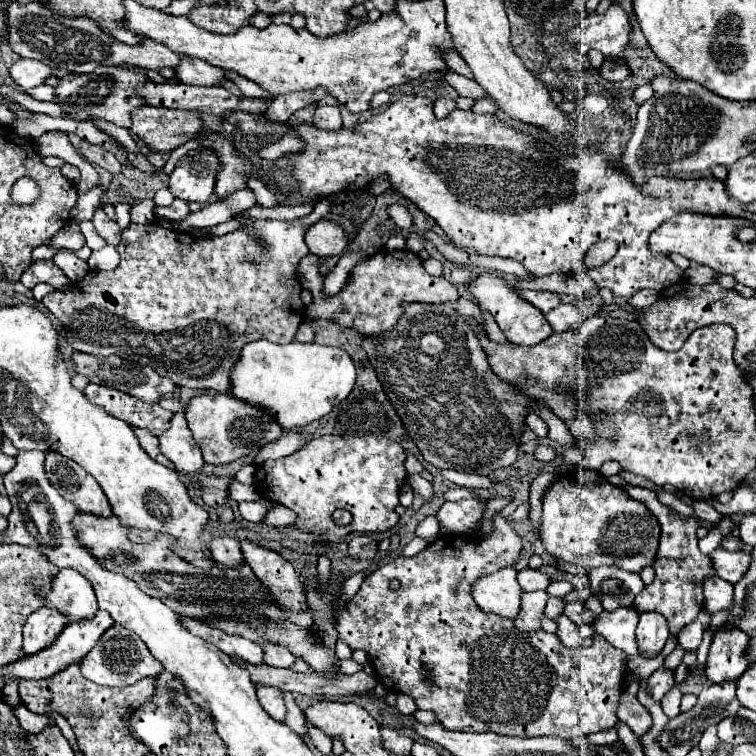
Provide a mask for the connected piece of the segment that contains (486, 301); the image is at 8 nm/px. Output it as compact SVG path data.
M498 273L478 275L474 281L468 283L468 291L470 291L472 299L476 299L478 307L486 309L494 317L494 321L498 323L498 327L502 329L506 339L514 345L538 345L540 341L544 341L546 337L550 337L554 333L550 323L546 321L546 317L534 305L528 305L528 301L522 299L518 295L518 291L514 287L510 287L506 283L506 279Z

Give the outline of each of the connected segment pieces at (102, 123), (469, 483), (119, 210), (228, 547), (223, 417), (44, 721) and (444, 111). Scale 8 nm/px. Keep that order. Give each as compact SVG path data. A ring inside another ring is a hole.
M102 119L96 120L93 123L99 130L107 133L109 136L111 135L115 140L119 140L126 151L130 153L140 152L136 142L132 139L129 129L119 127Z
M446 469L441 470L440 472L445 479L461 487L470 489L487 489L492 487L492 482L485 476L456 471L455 469Z
M119 202L115 205L116 223L123 230L131 223L130 219L131 205L126 202Z
M216 537L210 541L210 551L216 563L222 563L226 567L238 569L238 565L242 565L244 557L242 557L242 549L240 543L230 539L230 537Z
M202 393L192 397L186 407L186 419L194 441L200 441L204 461L210 465L224 465L238 457L244 457L250 451L276 441L284 433L284 429L274 423L268 413L234 399L230 393Z
M18 705L16 709L14 709L14 715L16 715L16 719L22 723L22 727L28 731L28 733L40 733L40 731L44 731L42 727L46 727L46 725L56 725L56 721L50 717L50 715L34 715L34 713L30 713L24 705Z
M438 99L438 101L434 103L434 115L436 115L438 119L448 117L454 109L456 109L456 103L454 103L452 99Z

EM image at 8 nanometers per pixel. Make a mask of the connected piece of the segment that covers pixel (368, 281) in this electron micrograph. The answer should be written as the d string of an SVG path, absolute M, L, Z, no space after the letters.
M402 249L402 251L380 251L374 257L358 263L352 269L352 281L348 289L342 289L334 297L322 295L322 275L320 275L320 259L308 255L300 261L298 281L304 289L314 295L312 305L308 307L308 317L326 317L338 321L344 327L352 327L362 335L378 335L398 323L402 317L402 301L420 301L420 303L446 303L456 301L460 295L456 287L444 277L432 277L424 271L418 255Z

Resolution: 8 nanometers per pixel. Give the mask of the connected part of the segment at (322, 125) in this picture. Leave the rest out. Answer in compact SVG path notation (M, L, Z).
M318 107L314 111L314 127L324 131L338 131L342 127L342 117L338 107Z

